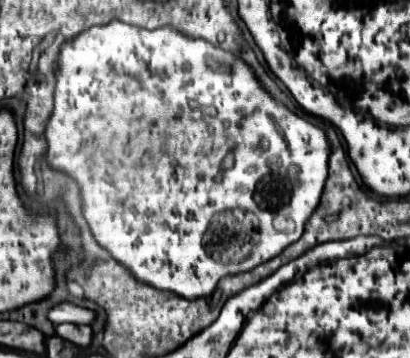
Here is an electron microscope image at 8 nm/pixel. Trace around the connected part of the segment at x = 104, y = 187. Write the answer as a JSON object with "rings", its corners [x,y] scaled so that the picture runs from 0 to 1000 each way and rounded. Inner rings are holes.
{"rings":[[[273,53],[259,70],[220,75],[215,87],[195,92],[180,115],[161,115],[146,131],[141,165],[132,176],[132,209],[137,209],[132,304],[127,304],[127,316],[122,316],[117,338],[112,338],[112,366],[107,366],[107,377],[112,377],[112,427],[107,427],[107,444],[112,444],[122,472],[156,483],[156,489],[176,494],[190,511],[195,561],[200,561],[195,589],[200,589],[200,606],[210,612],[210,623],[215,623],[215,634],[224,645],[224,662],[234,668],[234,679],[254,701],[268,707],[268,718],[278,729],[302,740],[322,763],[322,774],[337,779],[341,791],[366,796],[366,802],[390,807],[390,813],[429,818],[429,824],[454,830],[454,835],[507,830],[527,807],[527,796],[532,796],[532,785],[541,774],[615,757],[624,740],[649,735],[663,718],[683,712],[683,701],[693,701],[702,684],[712,684],[717,673],[727,673],[737,662],[746,617],[761,606],[761,595],[780,573],[780,545],[785,545],[790,511],[800,500],[800,444],[805,444],[810,411],[805,411],[805,399],[795,388],[795,372],[780,355],[771,355],[756,338],[717,321],[693,288],[668,277],[639,243],[639,232],[624,215],[620,193],[600,170],[590,170],[580,154],[571,154],[561,142],[546,142],[537,131],[522,131],[517,120],[507,120],[498,109],[463,109],[454,92],[429,87],[424,75],[390,75],[390,81],[366,87],[366,81],[346,81],[346,75]],[[493,304],[522,304],[527,310],[522,327],[537,332],[537,338],[556,338],[556,349],[561,349],[561,366],[546,366],[541,388],[546,388],[546,399],[556,399],[556,394],[571,399],[571,466],[541,483],[541,506],[527,506],[527,489],[468,489],[468,472],[459,472],[454,461],[429,455],[429,439],[410,411],[415,405],[415,366],[420,366],[424,344],[434,344],[434,321],[498,316]],[[639,388],[654,394],[649,416],[634,399]]]}

